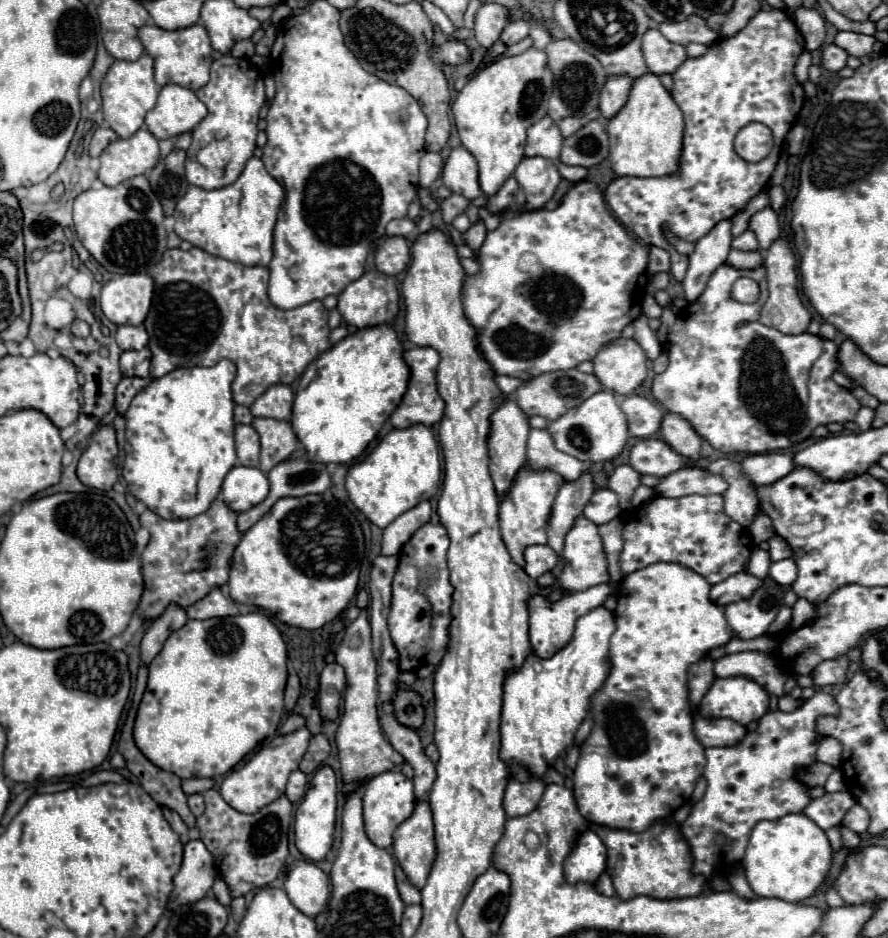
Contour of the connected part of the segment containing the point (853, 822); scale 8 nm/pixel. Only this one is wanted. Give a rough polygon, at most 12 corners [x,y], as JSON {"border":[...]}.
{"border":[[859,804],[845,814],[845,824],[857,834],[867,832],[869,812]]}

